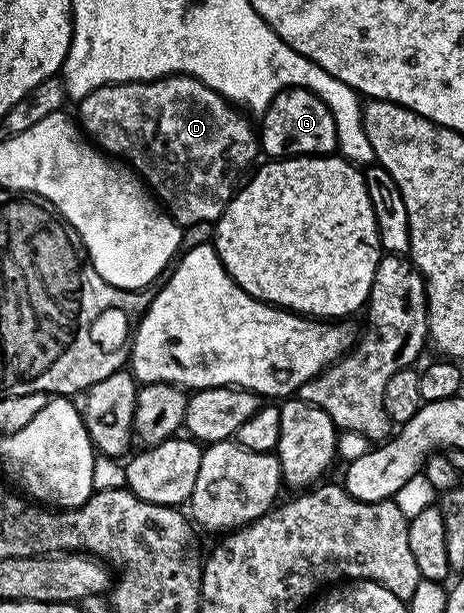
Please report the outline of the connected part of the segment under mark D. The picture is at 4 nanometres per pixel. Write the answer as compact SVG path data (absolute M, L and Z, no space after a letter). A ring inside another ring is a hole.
M163 76L159 80L142 80L132 84L103 84L84 100L78 101L77 108L80 129L108 157L124 156L128 160L124 161L147 185L167 215L180 226L218 221L231 201L239 172L247 167L250 169L256 163L255 155L258 157L261 152L256 125L251 125L242 111L236 110L222 96L192 76Z

